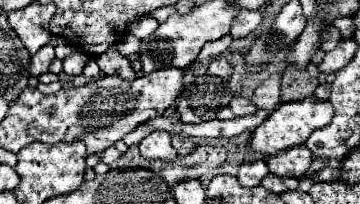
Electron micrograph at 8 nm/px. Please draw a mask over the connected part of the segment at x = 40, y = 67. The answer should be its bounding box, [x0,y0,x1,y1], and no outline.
[29,45,55,77]

